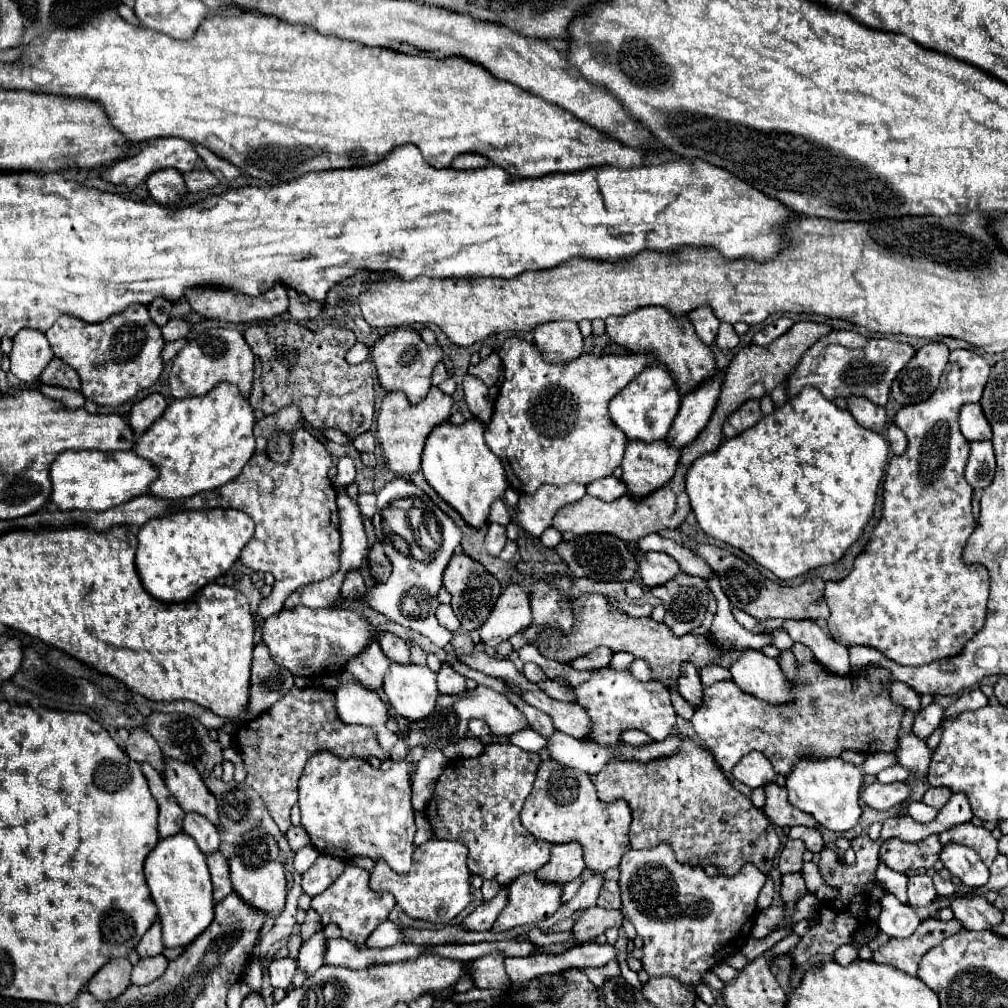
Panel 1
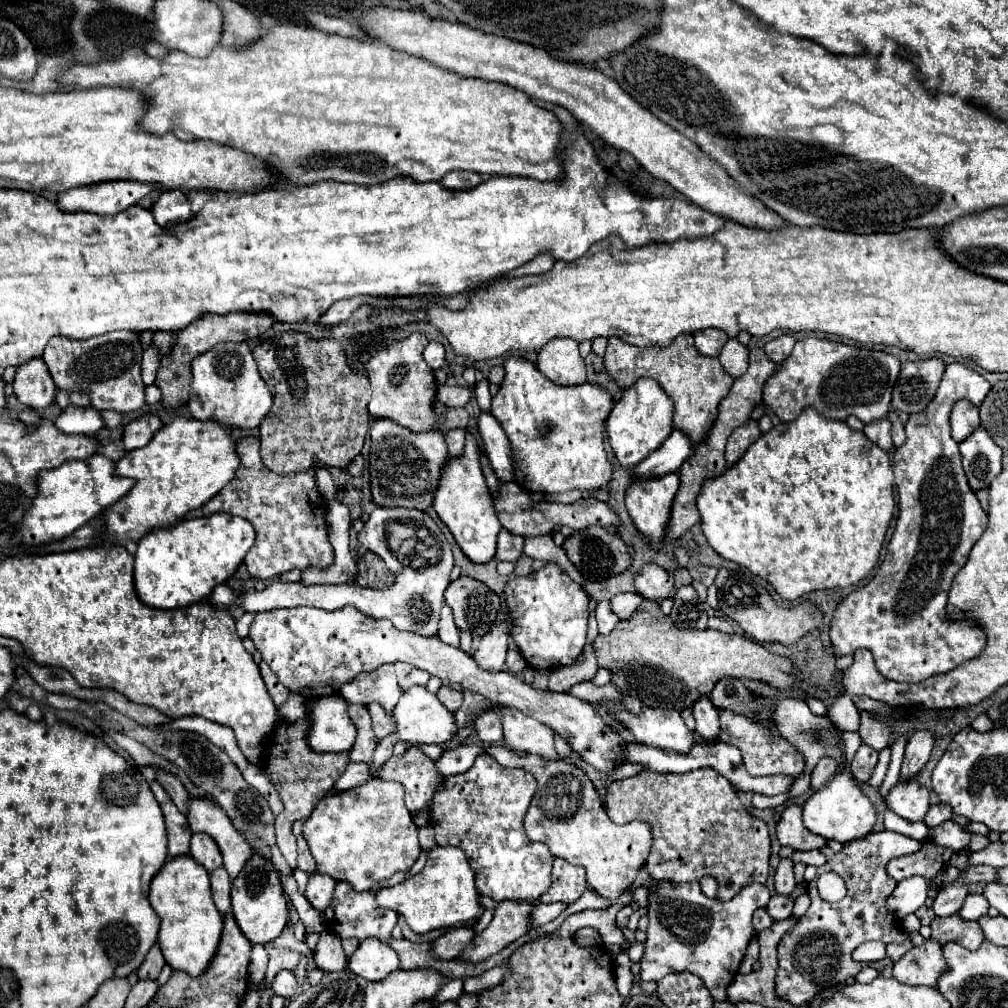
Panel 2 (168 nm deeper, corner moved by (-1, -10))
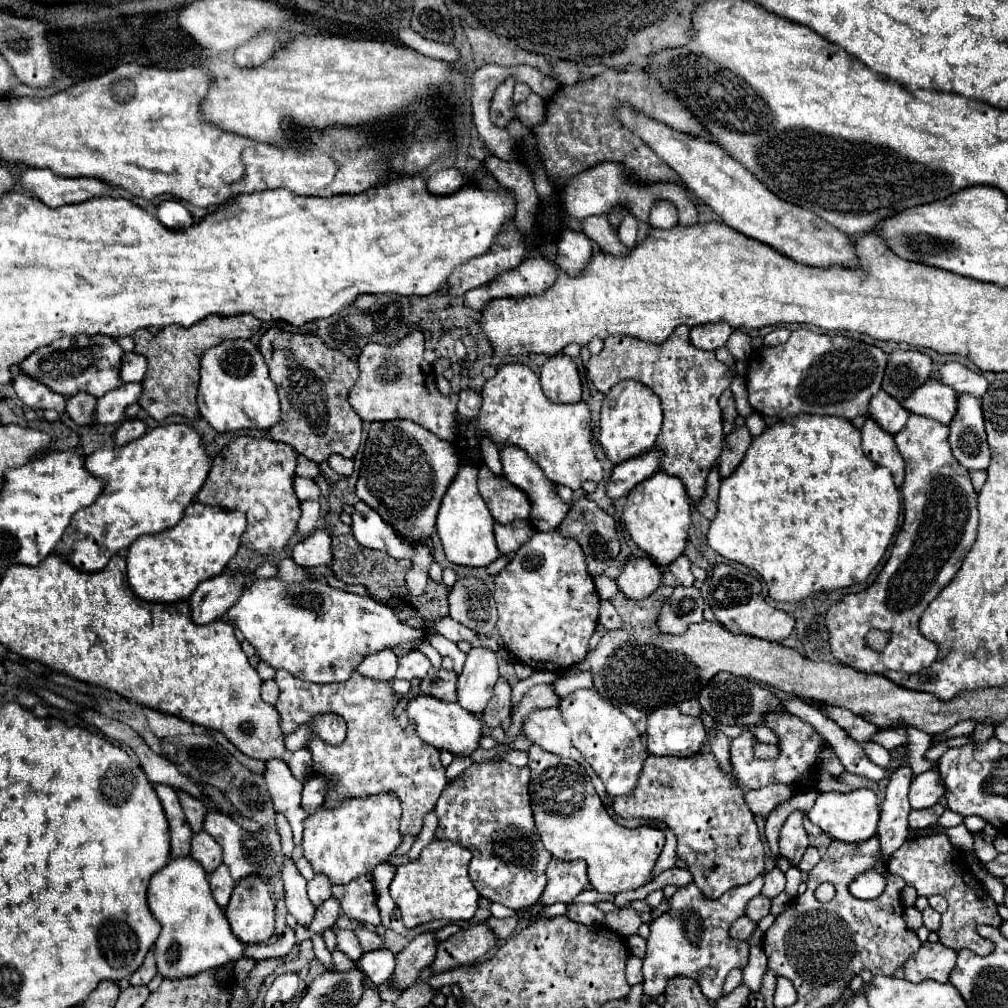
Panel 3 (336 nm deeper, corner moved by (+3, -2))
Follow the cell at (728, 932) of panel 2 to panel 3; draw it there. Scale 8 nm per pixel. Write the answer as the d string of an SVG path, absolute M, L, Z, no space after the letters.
M758 875L752 879L752 883L744 887L732 887L732 891L726 891L720 899L708 899L702 895L702 891L690 883L686 887L680 887L674 897L668 901L670 911L662 913L650 923L650 935L644 955L644 993L646 995L660 995L664 993L666 981L676 975L692 977L700 983L704 995L712 1001L718 1001L722 997L724 979L730 969L734 967L746 967L748 963L748 941L732 939L730 927L732 923L746 913L746 905L752 897L760 895L764 885L764 875Z

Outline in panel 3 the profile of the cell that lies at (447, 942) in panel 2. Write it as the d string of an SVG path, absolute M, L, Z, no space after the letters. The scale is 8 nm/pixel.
M428 931L418 935L414 941L408 943L398 955L396 955L396 971L394 977L400 979L400 983L412 985L412 979L416 979L416 971L430 967L436 957L438 941L436 931Z

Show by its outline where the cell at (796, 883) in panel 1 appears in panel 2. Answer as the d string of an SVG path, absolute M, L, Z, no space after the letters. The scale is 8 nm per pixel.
M772 895L764 909L768 909L768 915L770 915L774 921L782 921L782 919L788 919L788 917L790 917L792 905L794 905L794 899L792 899L792 897Z

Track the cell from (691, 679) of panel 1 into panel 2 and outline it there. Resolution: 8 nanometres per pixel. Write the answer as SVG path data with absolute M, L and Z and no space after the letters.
M708 697L698 699L692 707L692 713L696 717L696 733L704 739L704 743L716 743L716 735L720 733L720 717L712 701Z

